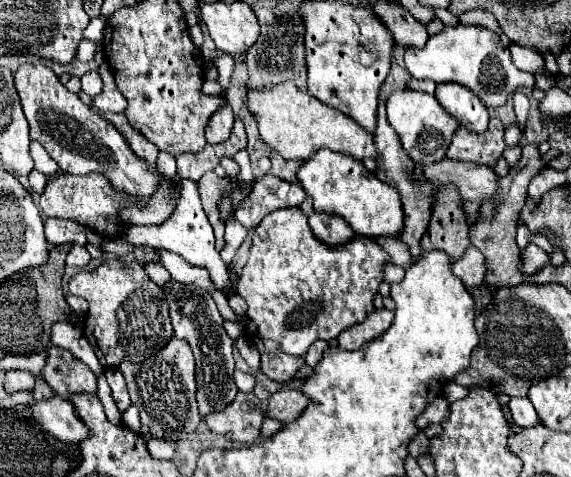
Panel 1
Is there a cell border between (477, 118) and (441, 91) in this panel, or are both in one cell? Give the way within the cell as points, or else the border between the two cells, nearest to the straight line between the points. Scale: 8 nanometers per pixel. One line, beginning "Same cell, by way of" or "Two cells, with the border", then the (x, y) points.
Same cell, by way of (460, 105)

